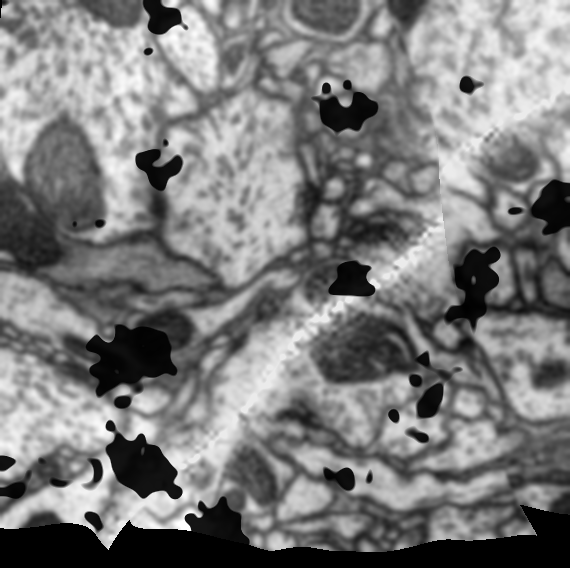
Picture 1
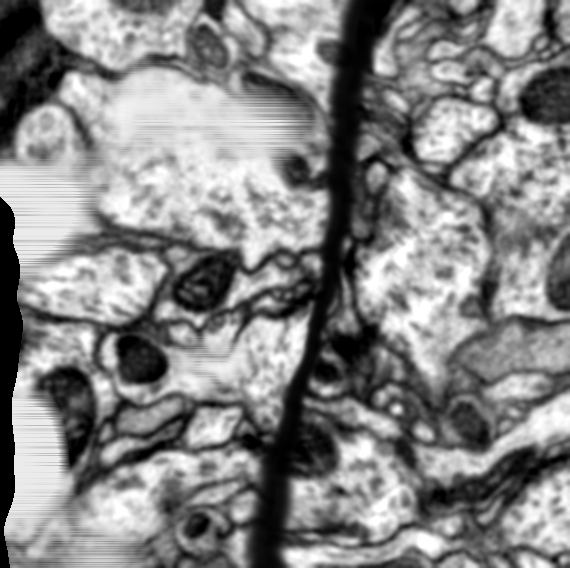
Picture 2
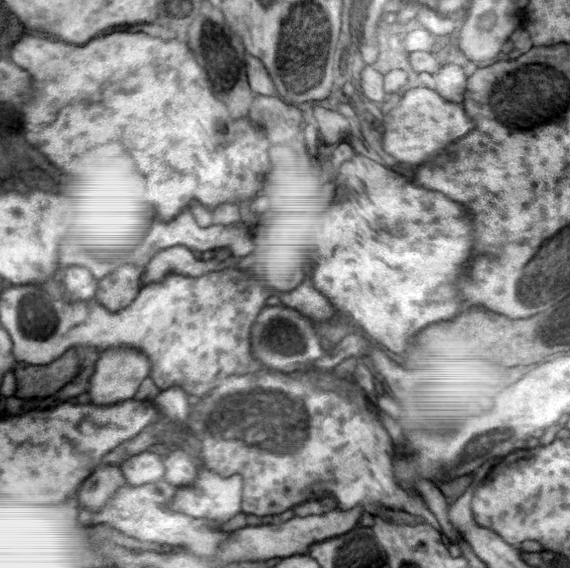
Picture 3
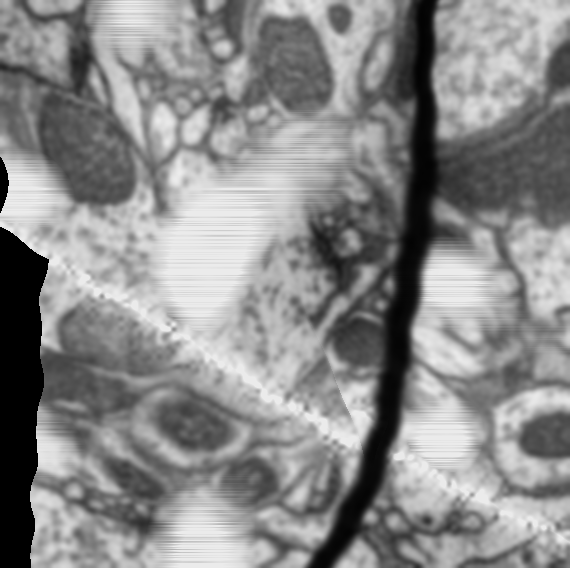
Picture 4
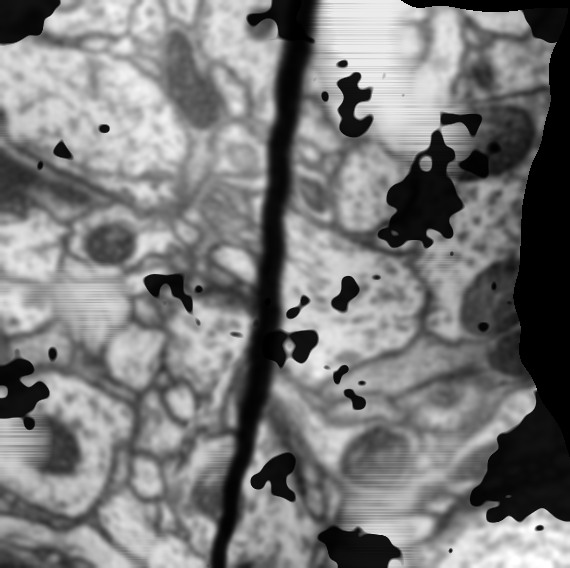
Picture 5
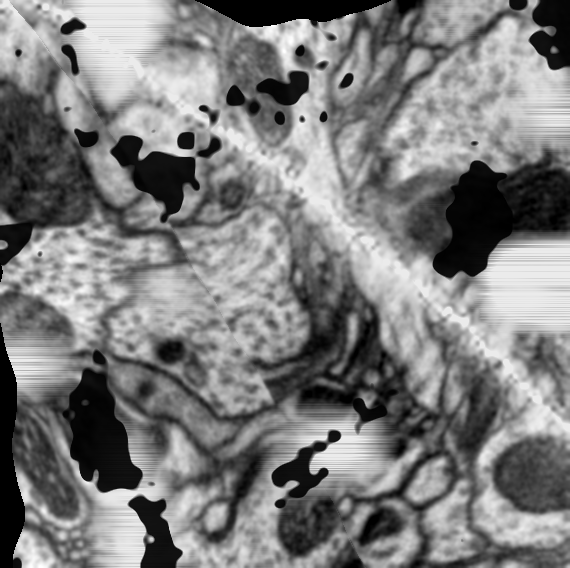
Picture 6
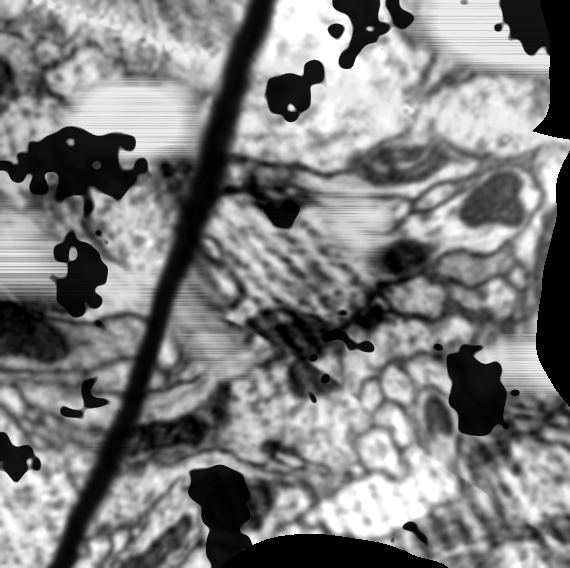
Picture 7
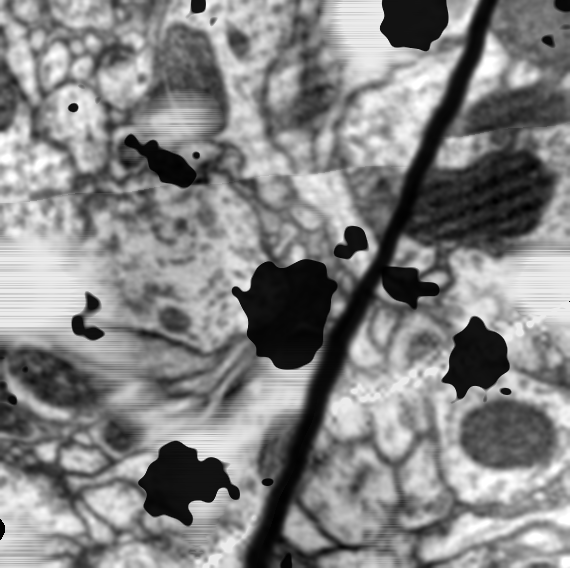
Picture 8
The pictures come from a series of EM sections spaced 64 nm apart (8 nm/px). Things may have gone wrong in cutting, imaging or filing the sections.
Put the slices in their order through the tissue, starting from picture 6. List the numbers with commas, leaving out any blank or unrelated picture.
6, 8, 4, 5, 1, 3, 2, 7

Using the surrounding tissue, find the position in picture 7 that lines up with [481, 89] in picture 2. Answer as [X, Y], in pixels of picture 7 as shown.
[49, 47]

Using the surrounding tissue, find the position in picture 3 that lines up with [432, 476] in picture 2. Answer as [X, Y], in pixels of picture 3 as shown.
[396, 446]

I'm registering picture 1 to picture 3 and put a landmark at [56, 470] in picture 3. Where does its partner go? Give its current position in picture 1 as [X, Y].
[531, 383]

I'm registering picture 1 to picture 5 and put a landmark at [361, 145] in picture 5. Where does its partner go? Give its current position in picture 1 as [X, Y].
[194, 11]

